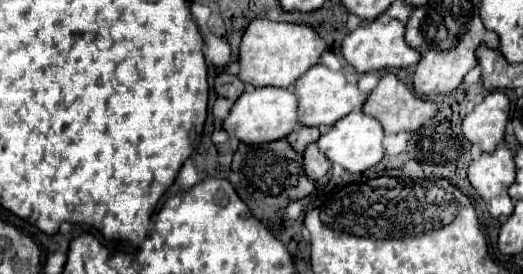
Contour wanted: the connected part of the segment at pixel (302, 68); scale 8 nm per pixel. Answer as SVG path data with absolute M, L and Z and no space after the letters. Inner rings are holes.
M257 18L247 26L239 44L239 80L251 86L287 88L319 62L319 56L325 48L325 42L311 26Z

